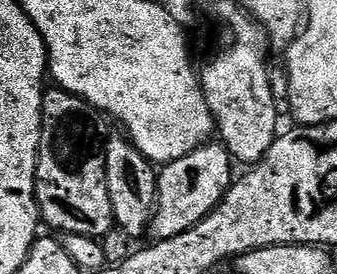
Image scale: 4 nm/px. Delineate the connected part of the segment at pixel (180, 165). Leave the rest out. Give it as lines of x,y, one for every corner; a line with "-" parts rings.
207,142
192,150
179,160
173,160
158,172
158,203
150,219
149,235
154,240
176,238
192,226
199,224
205,216
214,211
214,206
226,196
232,183
230,176
232,157
226,145
221,142

